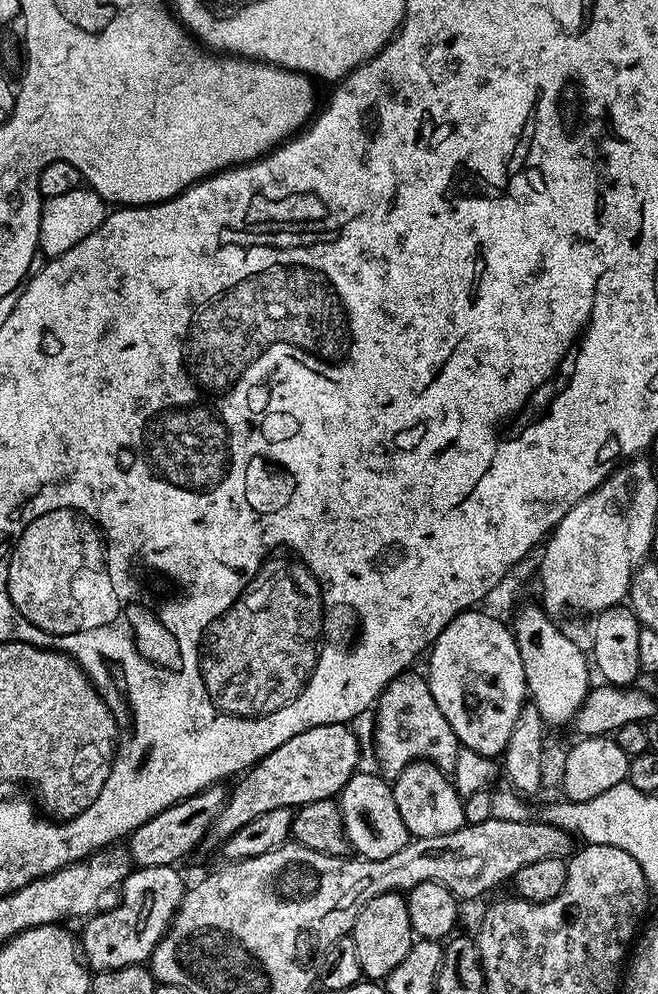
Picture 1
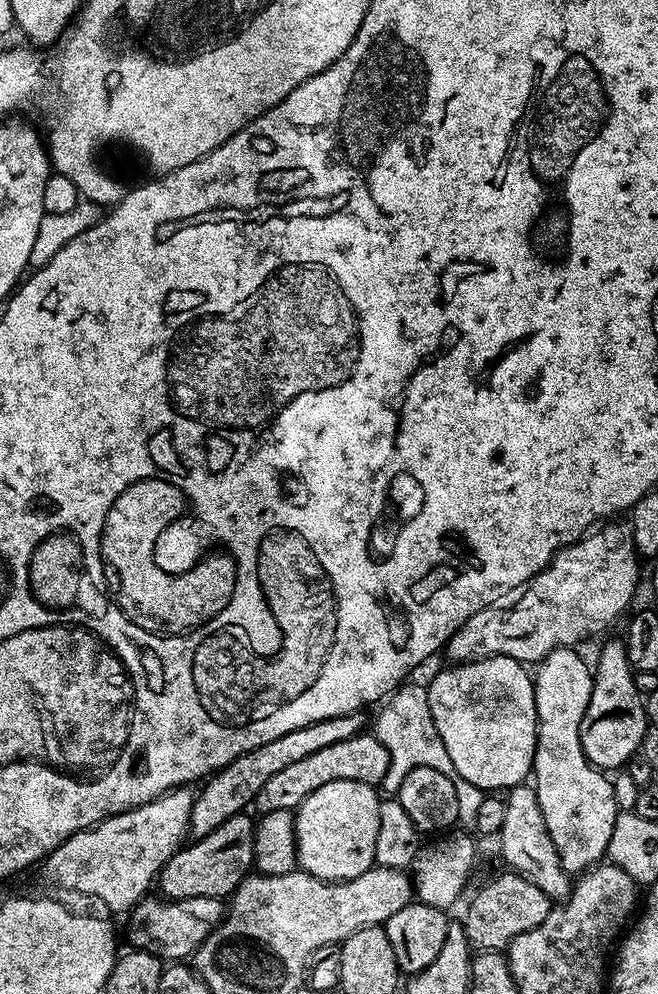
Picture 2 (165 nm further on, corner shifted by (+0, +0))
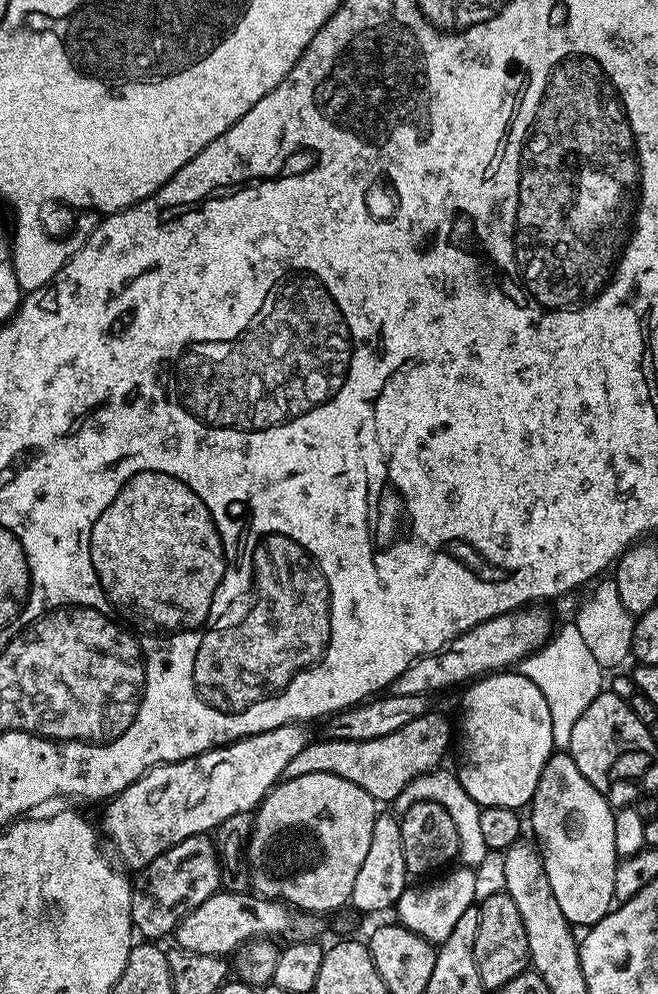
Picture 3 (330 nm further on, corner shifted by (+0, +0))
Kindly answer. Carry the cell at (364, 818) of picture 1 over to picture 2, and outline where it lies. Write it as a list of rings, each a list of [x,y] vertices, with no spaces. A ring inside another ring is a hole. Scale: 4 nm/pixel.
[[[339,780],[318,786],[314,794],[307,796],[295,809],[296,818],[296,863],[303,871],[319,880],[353,880],[358,874],[366,874],[376,864],[374,844],[378,842],[378,814],[381,797],[370,784]]]

